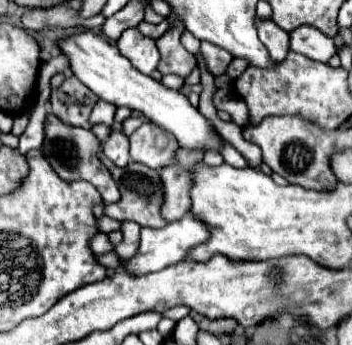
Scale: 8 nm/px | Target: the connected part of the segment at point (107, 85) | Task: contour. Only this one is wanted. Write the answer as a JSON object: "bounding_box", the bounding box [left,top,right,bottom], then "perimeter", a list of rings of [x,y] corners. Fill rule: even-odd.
{"bounding_box":[58,30,222,150],"perimeter":[[[86,30],[86,32],[78,32],[78,34],[58,40],[58,48],[68,58],[72,74],[102,100],[112,102],[116,106],[128,106],[146,114],[160,128],[174,134],[182,148],[204,148],[204,150],[220,148],[220,140],[222,140],[220,134],[198,112],[198,108],[194,108],[188,102],[184,94],[180,94],[178,90],[164,88],[158,80],[152,80],[150,76],[138,72],[108,40]]]}

